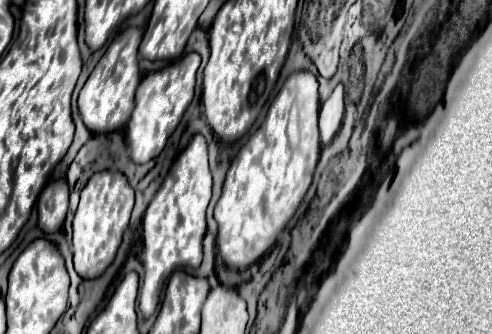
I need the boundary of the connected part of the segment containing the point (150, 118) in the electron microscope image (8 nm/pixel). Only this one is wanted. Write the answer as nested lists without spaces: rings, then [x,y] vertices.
[[[189,52],[181,56],[177,62],[157,70],[157,72],[147,72],[137,88],[135,94],[135,110],[127,122],[127,142],[131,148],[131,158],[137,164],[149,162],[155,158],[167,144],[169,136],[177,128],[183,112],[193,100],[193,90],[195,90],[195,74],[201,64],[201,56],[197,52]]]

